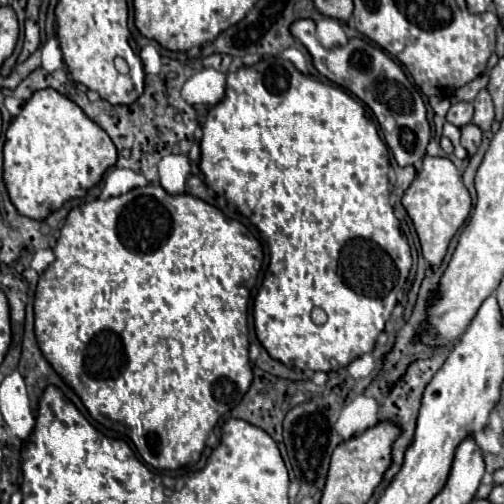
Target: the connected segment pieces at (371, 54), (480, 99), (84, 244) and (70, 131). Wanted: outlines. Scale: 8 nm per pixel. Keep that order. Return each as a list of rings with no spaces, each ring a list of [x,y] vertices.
[[[301,19],[291,25],[293,37],[297,37],[311,53],[313,65],[321,75],[325,75],[329,81],[337,83],[339,87],[347,89],[349,93],[357,95],[365,105],[371,107],[371,111],[379,119],[379,127],[383,131],[383,137],[387,145],[391,147],[399,167],[415,165],[425,157],[425,149],[431,141],[431,127],[427,121],[427,109],[419,95],[419,91],[409,83],[403,69],[379,47],[373,47],[371,43],[355,37],[349,39],[347,45],[325,49],[315,33],[315,23],[311,19]]]
[[[487,89],[479,91],[479,95],[475,97],[473,105],[475,105],[473,123],[475,123],[481,131],[489,131],[489,129],[491,129],[491,123],[493,123],[493,119],[495,119],[495,113],[493,113],[493,101],[491,101]]]
[[[147,185],[131,189],[119,197],[109,197],[105,201],[97,199],[73,207],[65,219],[65,225],[61,227],[61,235],[53,251],[55,261],[39,277],[34,300],[34,331],[43,357],[79,395],[89,415],[105,429],[119,433],[123,431],[123,435],[135,443],[147,465],[155,469],[179,469],[197,463],[211,429],[221,417],[221,411],[225,413],[227,409],[235,407],[253,381],[252,364],[247,353],[247,305],[263,263],[261,243],[249,233],[245,225],[235,219],[227,219],[217,207],[205,203],[203,199],[187,193],[169,195],[161,185]]]
[[[41,89],[33,93],[7,129],[3,177],[17,211],[31,219],[45,219],[65,201],[83,197],[115,161],[117,149],[111,137],[79,105],[55,89]]]

